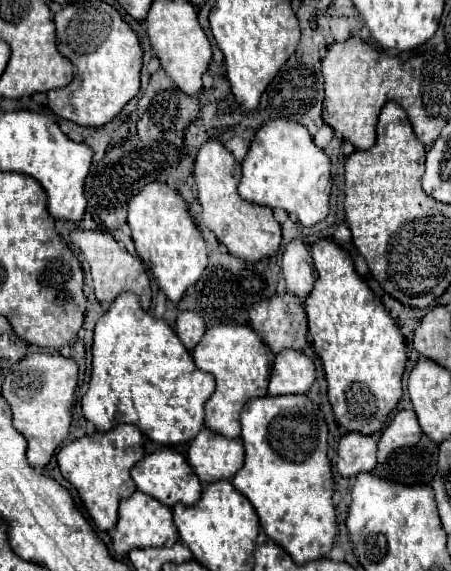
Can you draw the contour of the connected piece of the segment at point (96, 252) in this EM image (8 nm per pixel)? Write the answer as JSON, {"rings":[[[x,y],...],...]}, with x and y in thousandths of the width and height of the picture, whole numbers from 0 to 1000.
{"rings":[[[160,405],[155,408],[160,429],[169,429],[182,443],[182,450],[200,461],[200,478],[208,492],[208,513],[217,531],[248,531],[271,510],[302,513],[310,520],[310,534],[324,545],[333,534],[333,489],[319,478],[319,464],[306,450],[288,447],[279,436],[266,436],[262,426],[248,419],[248,412],[231,405]]]}

